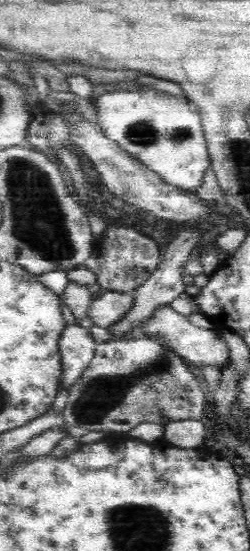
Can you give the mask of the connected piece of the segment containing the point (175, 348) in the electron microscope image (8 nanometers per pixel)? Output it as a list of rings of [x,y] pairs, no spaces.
[[[162,304],[161,307],[157,307],[151,313],[151,317],[143,322],[139,327],[139,338],[145,336],[149,340],[159,342],[161,346],[169,348],[173,354],[180,358],[187,359],[188,362],[201,365],[210,365],[216,367],[225,363],[227,359],[227,347],[225,342],[217,340],[215,331],[213,329],[208,330],[194,326],[189,322],[187,316],[181,315],[174,304]]]

